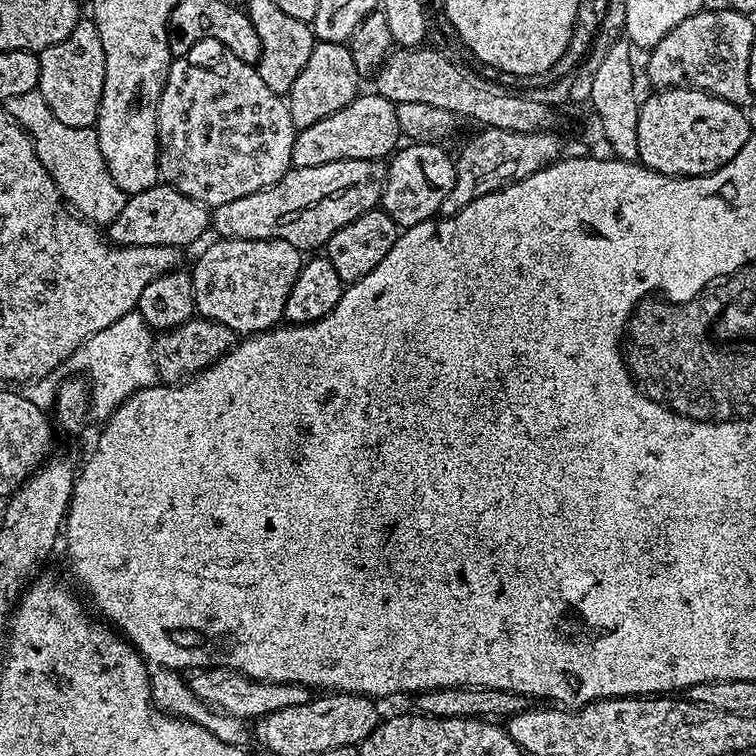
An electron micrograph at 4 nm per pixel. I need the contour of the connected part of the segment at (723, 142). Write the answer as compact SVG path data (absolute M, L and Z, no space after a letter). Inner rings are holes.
M662 88L653 93L653 96L643 97L638 114L638 160L645 168L667 176L705 176L726 166L753 135L753 125L749 124L741 105L712 96L701 88Z

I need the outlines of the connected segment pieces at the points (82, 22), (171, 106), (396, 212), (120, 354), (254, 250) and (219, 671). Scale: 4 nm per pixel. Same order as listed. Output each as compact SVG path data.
M82 18L70 30L62 42L40 49L40 87L38 91L46 98L46 106L54 110L54 118L65 126L90 128L100 113L102 90L106 78L106 50L102 50L102 38L91 18Z
M188 58L173 59L168 68L168 77L164 83L164 89L160 95L160 117L158 118L158 126L160 127L160 180L212 210L226 202L234 202L234 198L246 198L246 194L263 192L265 188L274 186L280 181L292 167L294 142L298 131L290 118L290 110L285 97L279 92L270 90L270 86L266 86L266 82L262 82L259 67L235 58L227 59L221 64L191 64L191 59Z
M412 142L408 145L401 147L389 161L380 203L381 209L390 214L402 230L433 219L456 181L455 161L439 143Z
M133 310L127 312L118 321L106 326L86 340L66 360L61 367L56 368L41 379L27 383L22 390L22 395L27 401L34 403L39 409L49 411L56 403L57 390L65 376L77 375L85 372L89 383L89 411L91 417L98 422L109 419L122 405L139 389L151 388L157 383L156 359L153 356L155 337L143 316Z
M285 240L213 241L190 268L195 311L203 319L222 322L222 326L230 326L238 334L255 334L277 327L285 319L287 296L301 269L301 249Z
M202 668L190 676L192 692L209 707L225 712L245 722L255 721L266 714L286 710L286 706L302 706L310 699L309 689L303 684L279 684L269 680L251 680L232 668Z

